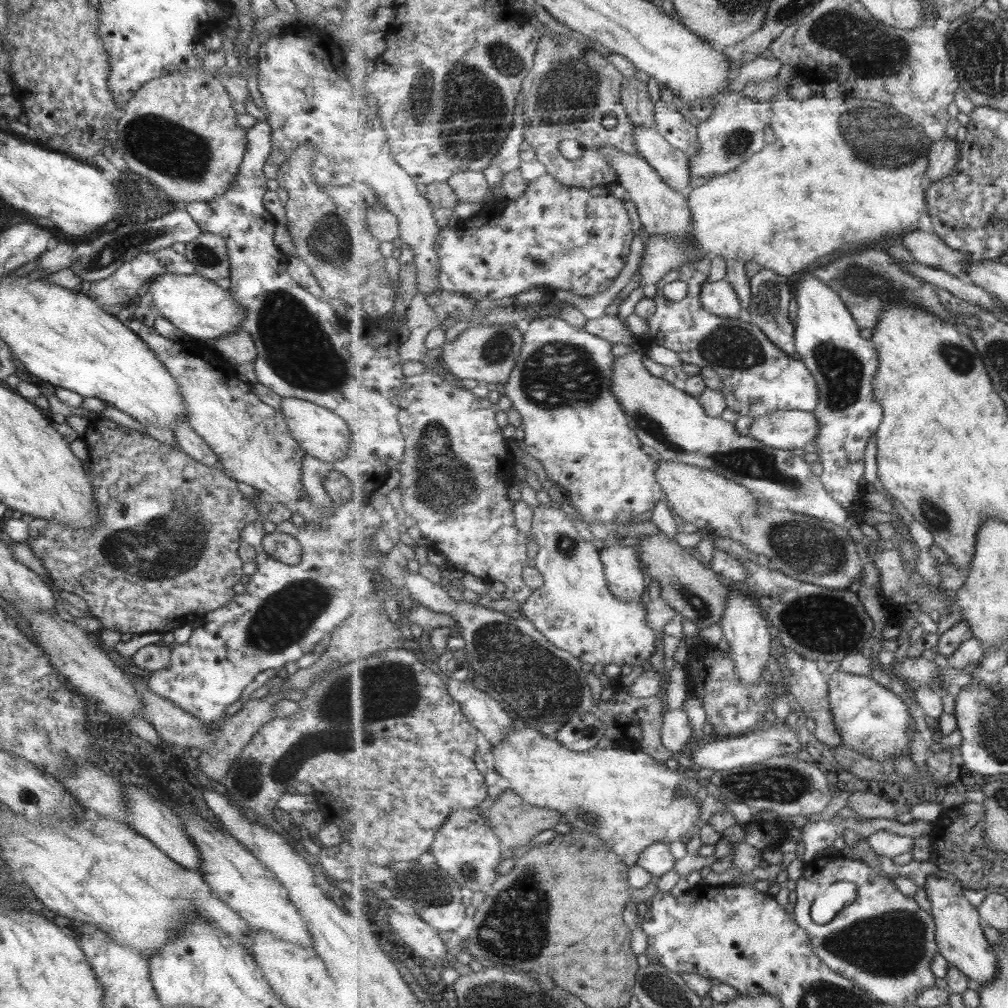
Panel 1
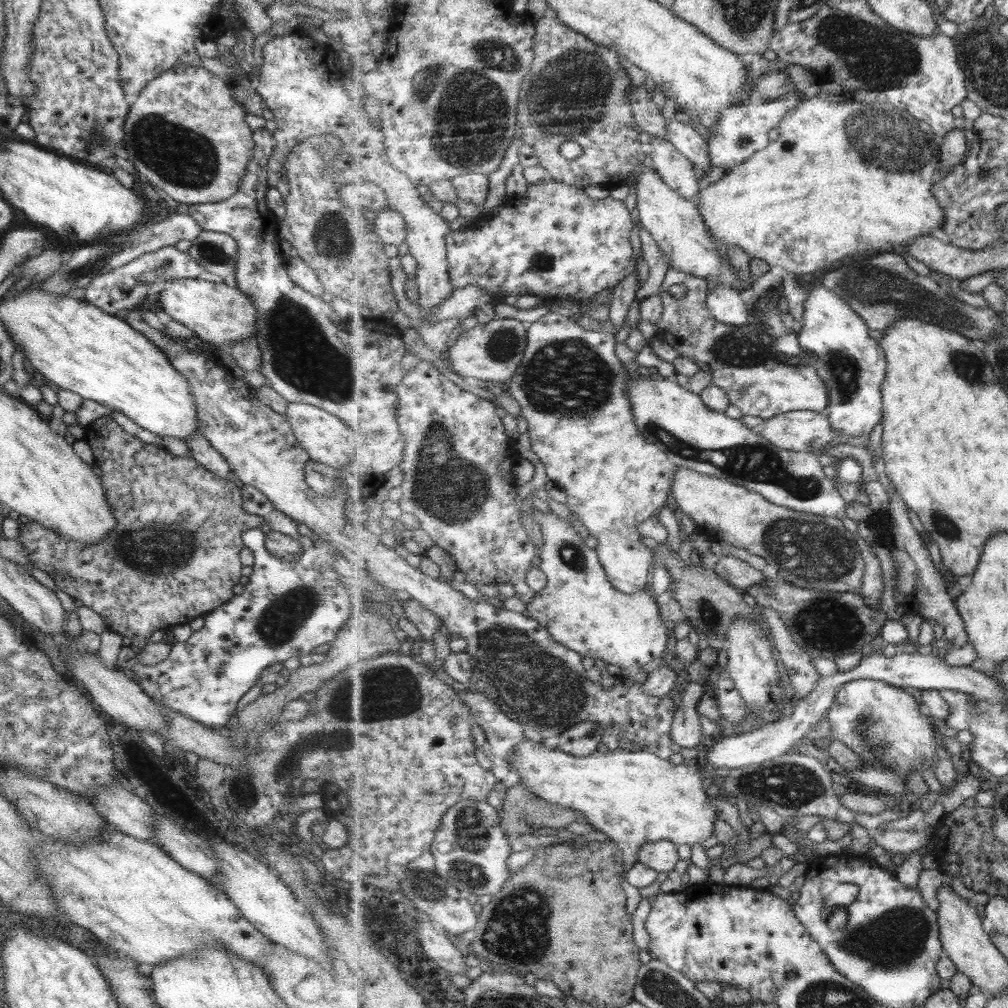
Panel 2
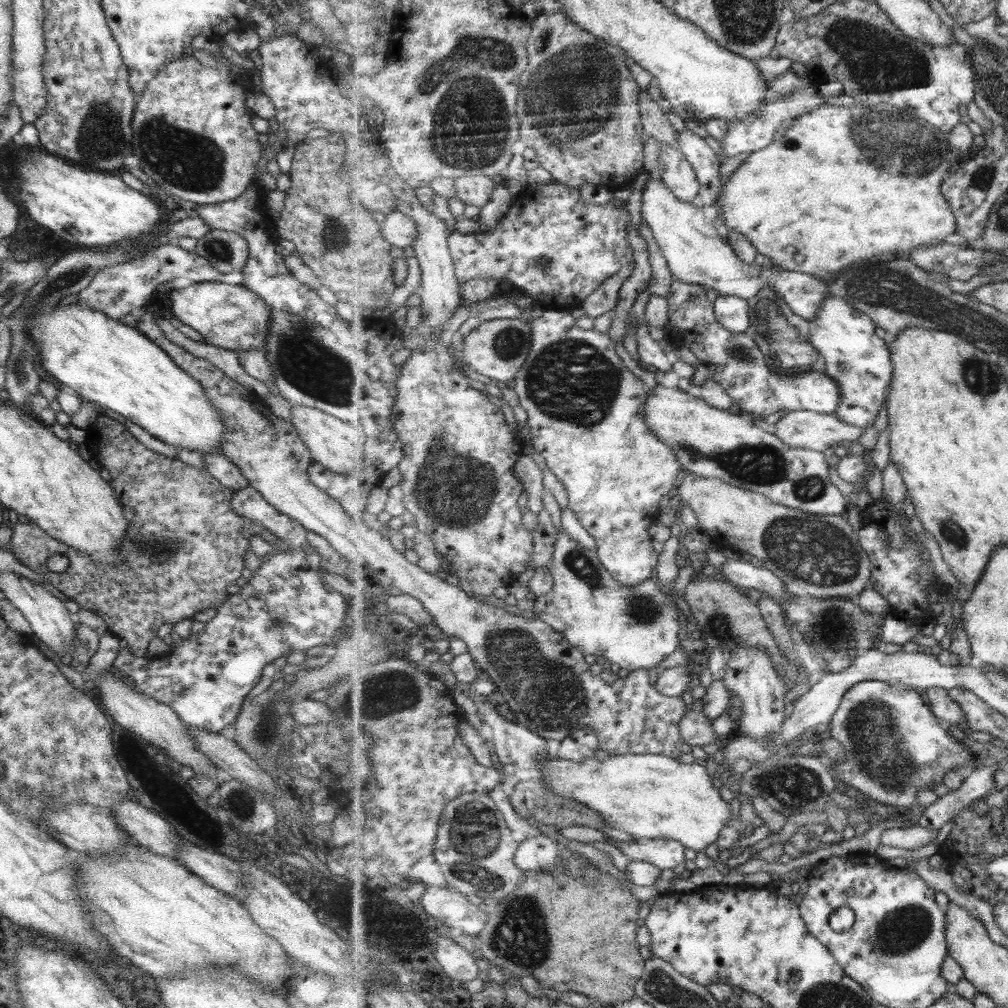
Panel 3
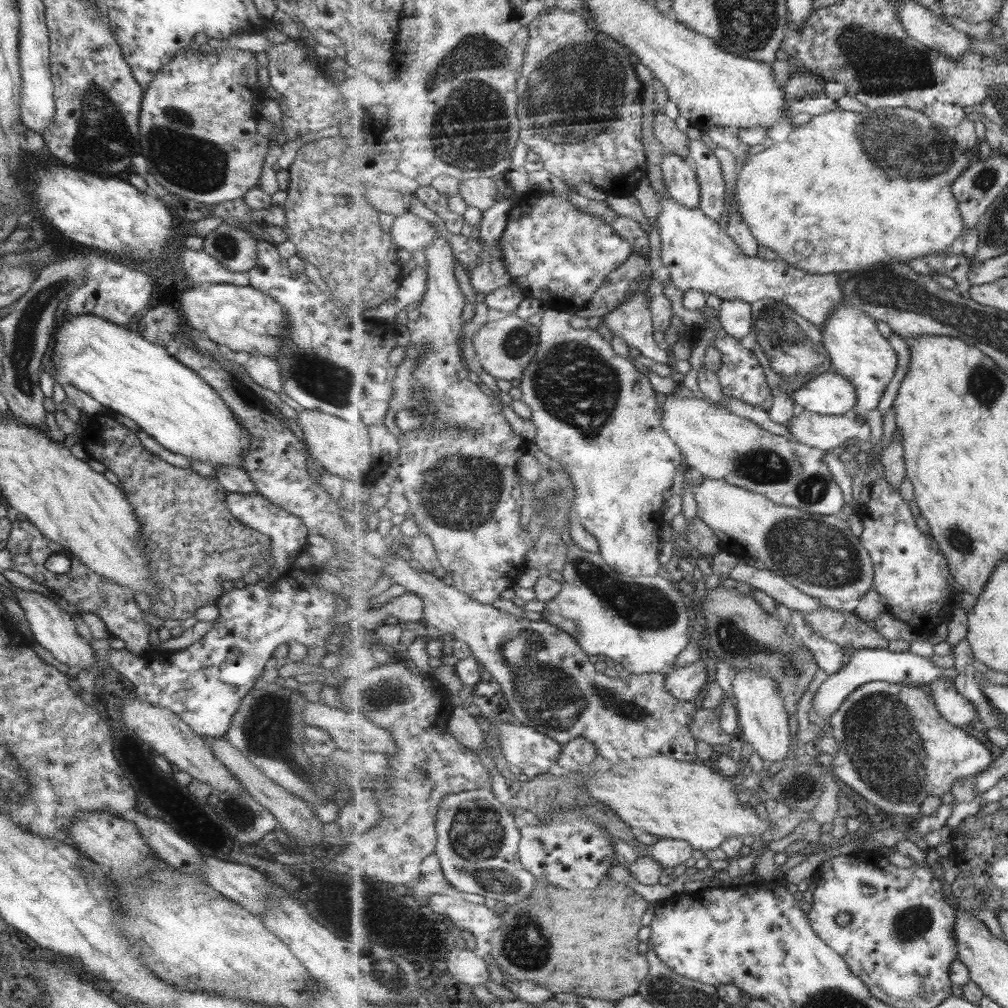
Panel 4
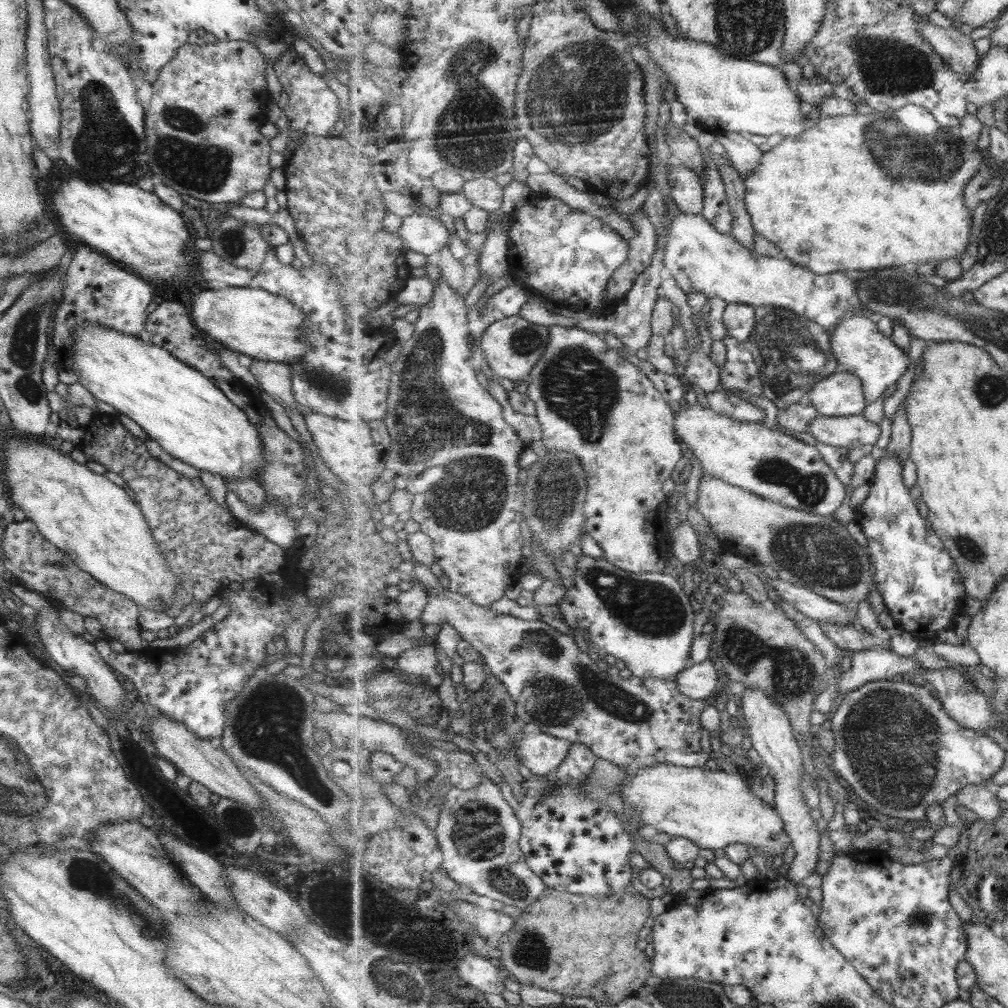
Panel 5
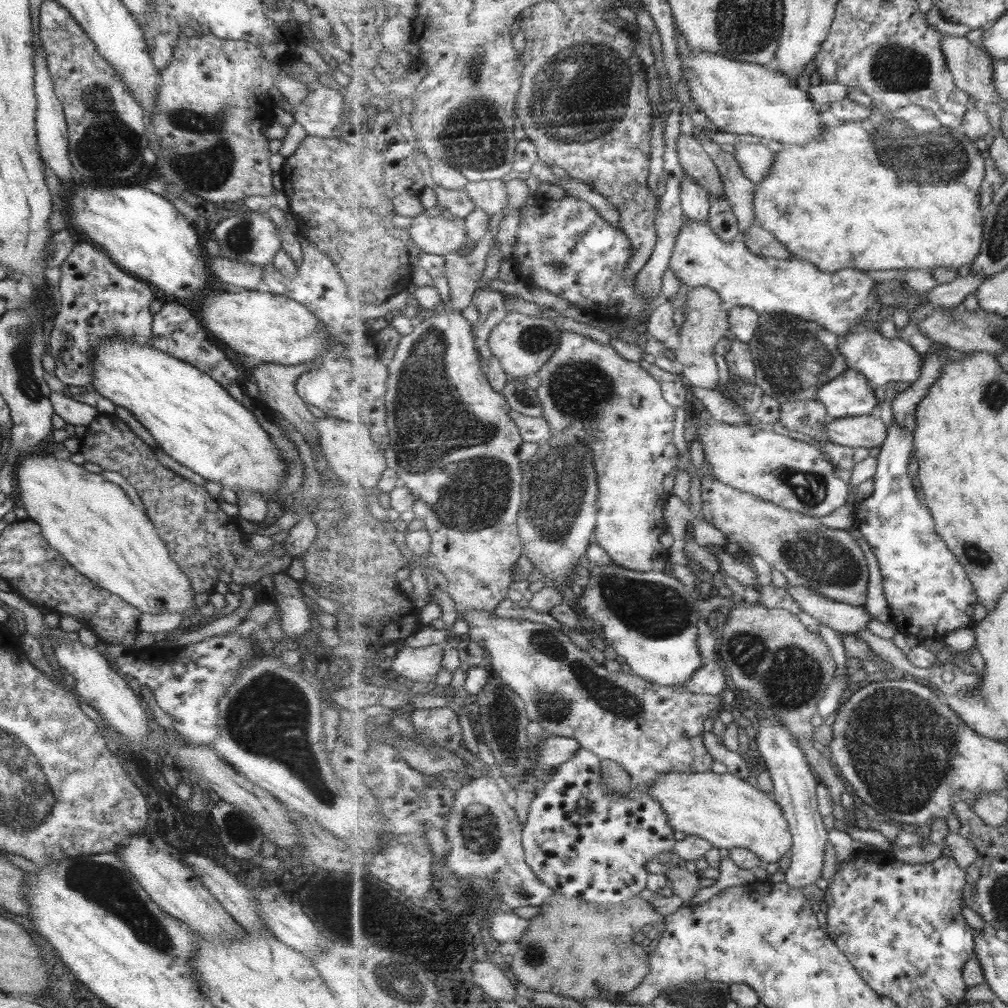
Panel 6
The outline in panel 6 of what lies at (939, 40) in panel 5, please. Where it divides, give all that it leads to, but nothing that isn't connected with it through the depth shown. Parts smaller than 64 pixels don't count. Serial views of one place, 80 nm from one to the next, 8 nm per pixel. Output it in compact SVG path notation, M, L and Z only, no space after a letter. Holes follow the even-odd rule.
M946 34L941 41L941 48L945 53L949 69L954 74L954 82L959 88L966 90L978 104L1001 104L1004 98L998 95L995 88L995 71L993 71L994 60L985 50L979 48L975 42L969 42L967 38Z

